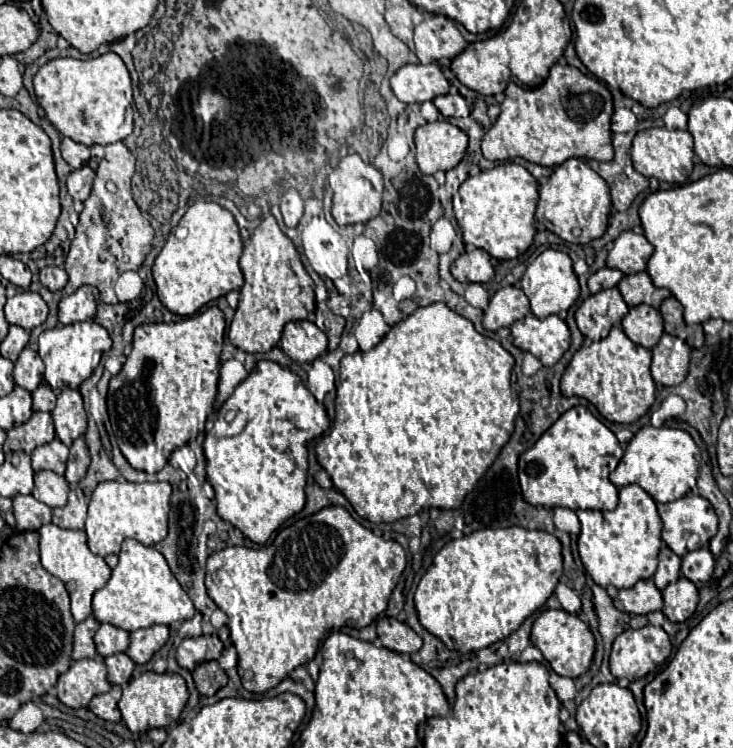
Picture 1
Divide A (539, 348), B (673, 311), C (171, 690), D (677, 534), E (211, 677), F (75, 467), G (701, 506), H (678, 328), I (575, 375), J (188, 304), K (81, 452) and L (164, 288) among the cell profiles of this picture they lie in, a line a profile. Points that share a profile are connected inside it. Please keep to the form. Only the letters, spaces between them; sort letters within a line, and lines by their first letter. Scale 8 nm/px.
A
B H
C
D G
E
F K
I
J L

